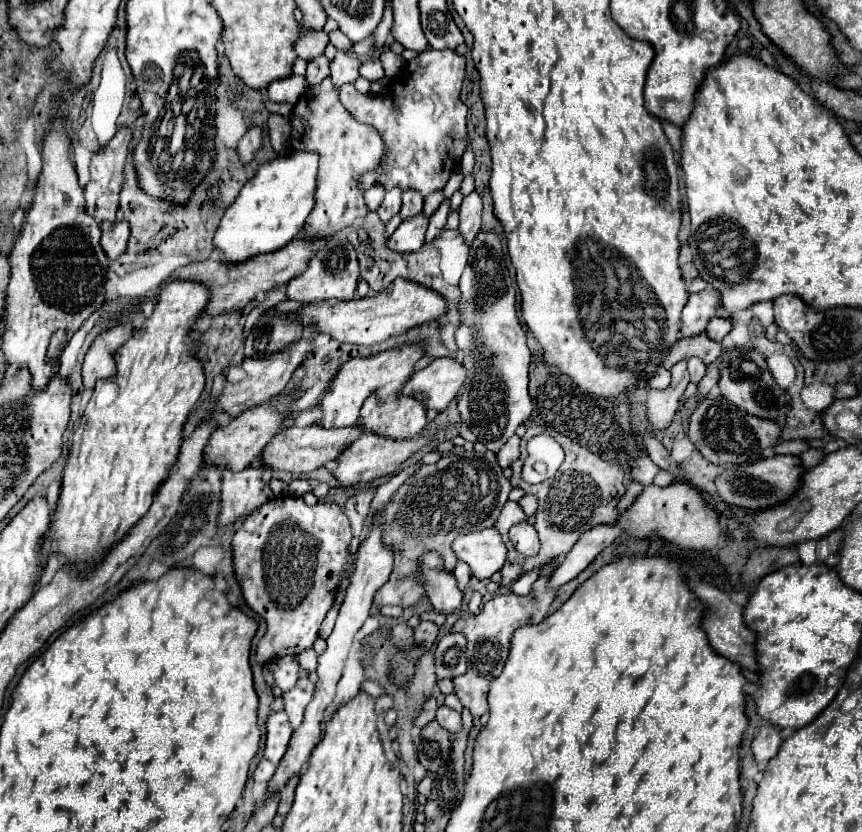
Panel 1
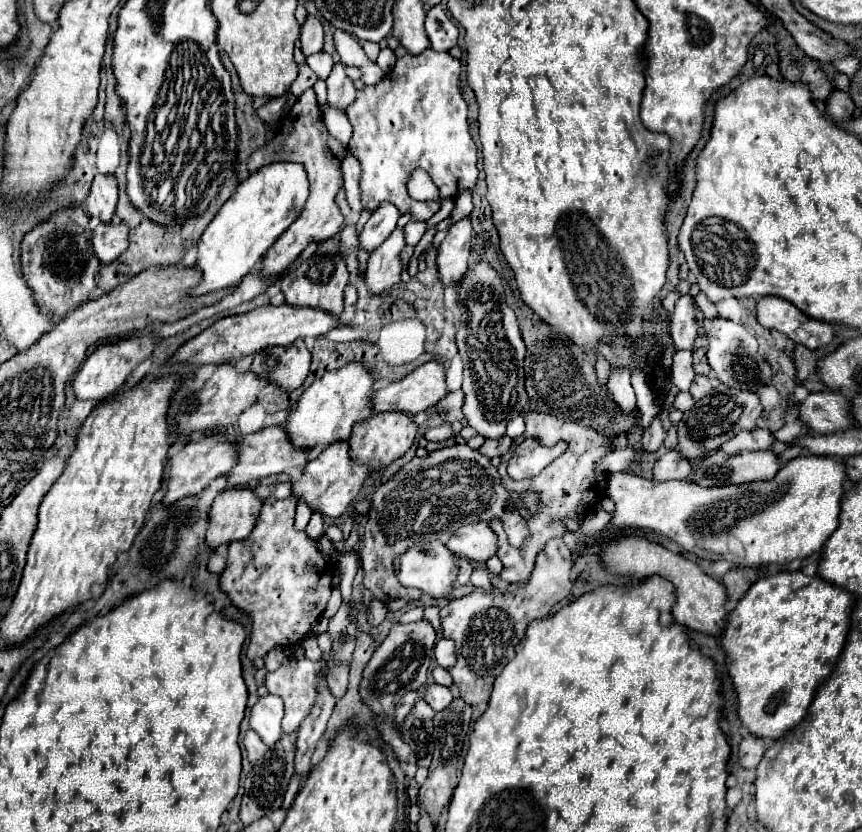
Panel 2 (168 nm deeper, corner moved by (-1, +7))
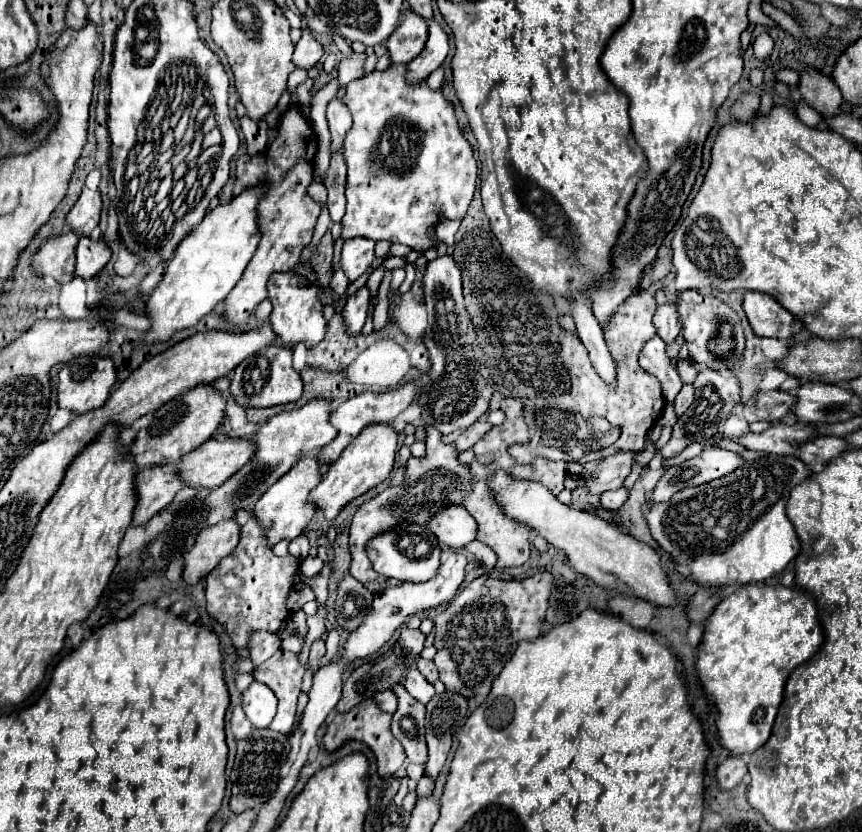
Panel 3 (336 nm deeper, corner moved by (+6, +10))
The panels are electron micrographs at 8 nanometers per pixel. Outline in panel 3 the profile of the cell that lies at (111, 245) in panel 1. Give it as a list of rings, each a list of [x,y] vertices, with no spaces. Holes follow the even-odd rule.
[[[80,236],[76,246],[76,276],[92,278],[98,274],[112,258],[112,250],[104,240],[92,240],[90,236]]]

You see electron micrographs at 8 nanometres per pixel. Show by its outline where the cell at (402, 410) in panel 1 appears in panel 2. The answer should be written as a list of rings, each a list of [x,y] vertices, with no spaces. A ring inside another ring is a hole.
[[[377,413],[371,419],[357,423],[353,429],[353,435],[349,439],[349,455],[353,457],[353,463],[365,465],[371,471],[379,471],[381,467],[387,467],[395,459],[403,457],[405,451],[413,445],[413,439],[417,435],[417,425],[413,425],[411,417],[405,413]]]

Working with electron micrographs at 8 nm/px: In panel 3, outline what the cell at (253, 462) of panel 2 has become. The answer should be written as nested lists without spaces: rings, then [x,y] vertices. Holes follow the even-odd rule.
[[[214,436],[206,440],[202,446],[198,446],[194,452],[182,456],[176,464],[178,472],[190,486],[200,486],[200,488],[216,488],[218,484],[224,484],[238,468],[242,468],[246,462],[254,458],[254,440],[252,438],[230,438],[230,436]]]

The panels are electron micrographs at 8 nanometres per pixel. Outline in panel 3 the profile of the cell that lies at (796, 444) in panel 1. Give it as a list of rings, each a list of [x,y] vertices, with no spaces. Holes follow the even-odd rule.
[[[730,416],[722,426],[722,438],[726,442],[738,442],[738,436],[744,436],[746,432],[750,432],[750,426],[740,416]]]

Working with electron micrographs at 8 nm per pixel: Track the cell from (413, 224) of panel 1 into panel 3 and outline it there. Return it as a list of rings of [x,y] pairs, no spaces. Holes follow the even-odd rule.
[[[366,284],[348,296],[342,316],[352,334],[362,330],[362,326],[366,322],[366,314],[368,314],[368,304],[370,304],[370,288]]]

